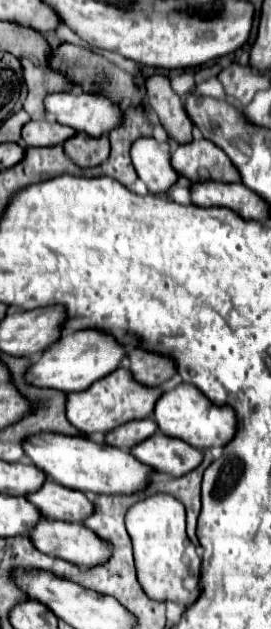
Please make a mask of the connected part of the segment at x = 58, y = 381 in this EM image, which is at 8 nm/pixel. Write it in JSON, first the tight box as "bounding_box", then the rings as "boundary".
{"bounding_box":[27,329,125,393],"boundary":[[[83,329],[83,331],[65,331],[57,343],[53,343],[41,357],[33,361],[27,371],[27,381],[37,387],[53,387],[65,393],[85,391],[97,379],[115,371],[125,357],[125,349],[111,339],[111,335],[99,329]]]}

